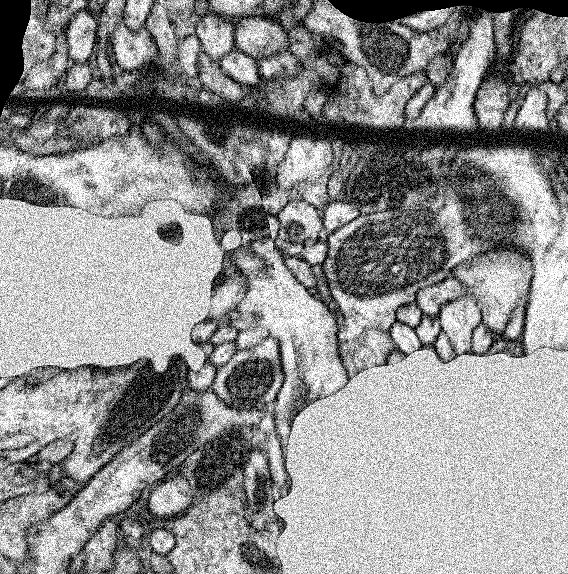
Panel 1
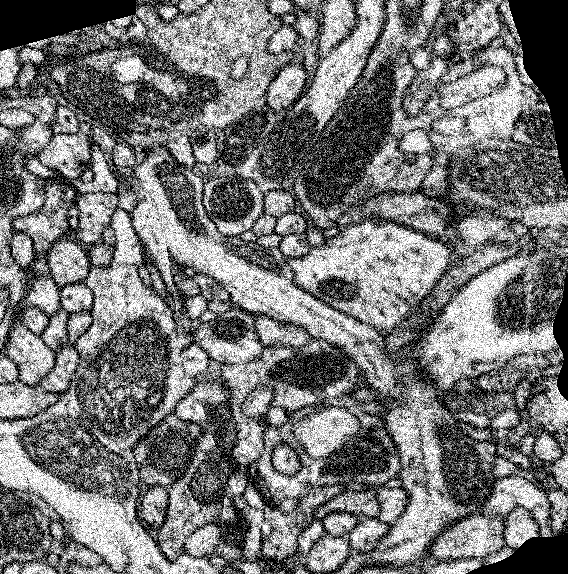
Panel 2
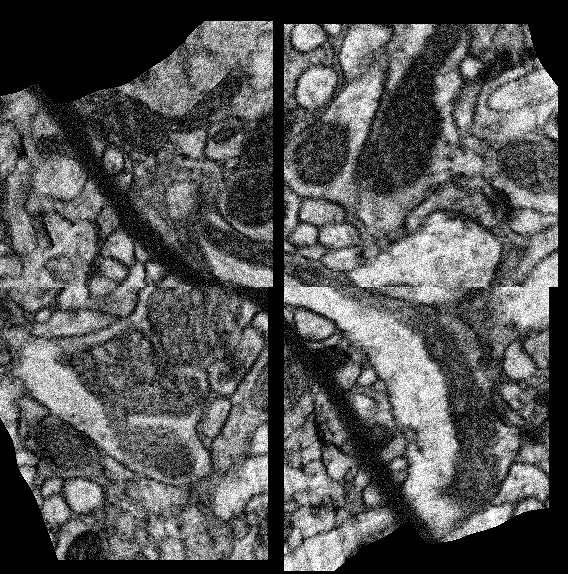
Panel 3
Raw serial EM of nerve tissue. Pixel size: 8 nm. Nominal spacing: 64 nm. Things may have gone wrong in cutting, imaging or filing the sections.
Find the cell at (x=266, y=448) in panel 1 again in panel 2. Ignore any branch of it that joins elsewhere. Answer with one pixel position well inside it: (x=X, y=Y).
(x=180, y=148)

